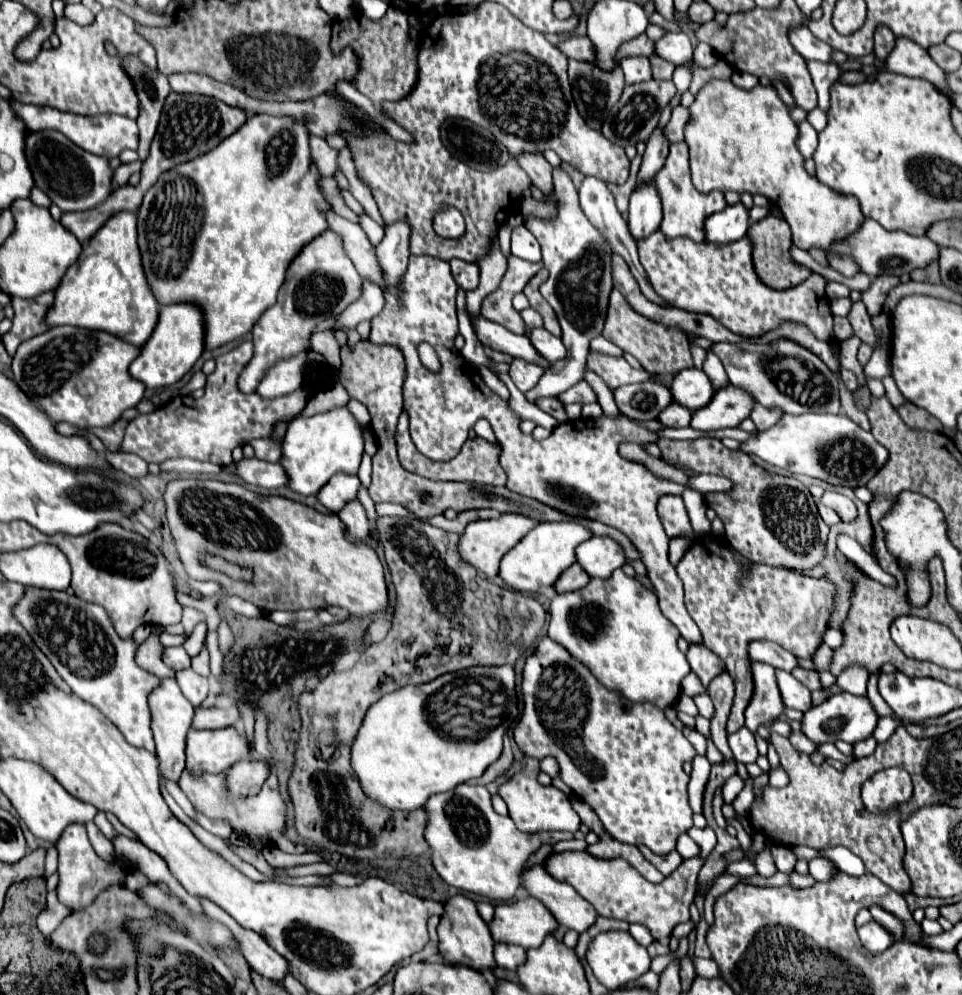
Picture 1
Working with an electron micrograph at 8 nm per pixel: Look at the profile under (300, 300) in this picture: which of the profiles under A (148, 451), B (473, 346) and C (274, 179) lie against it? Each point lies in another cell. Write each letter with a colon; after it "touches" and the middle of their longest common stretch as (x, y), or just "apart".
A: touches (243, 370)
B: apart
C: touches (284, 278)

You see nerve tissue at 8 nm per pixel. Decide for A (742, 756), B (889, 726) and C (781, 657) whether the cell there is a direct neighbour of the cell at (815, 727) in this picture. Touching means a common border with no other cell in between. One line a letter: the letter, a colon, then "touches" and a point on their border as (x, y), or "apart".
A: apart
B: touches (875, 726)
C: apart

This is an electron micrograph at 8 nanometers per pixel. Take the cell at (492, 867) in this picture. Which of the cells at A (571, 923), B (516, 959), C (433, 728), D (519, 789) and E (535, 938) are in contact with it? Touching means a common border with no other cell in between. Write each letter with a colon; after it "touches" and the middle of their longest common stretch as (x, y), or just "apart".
A: touches (520, 879)
B: apart
C: touches (446, 791)
D: touches (538, 831)
E: touches (504, 902)

